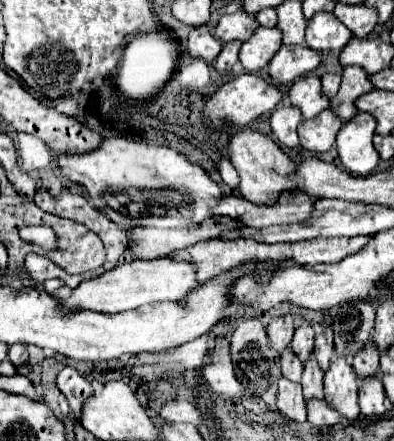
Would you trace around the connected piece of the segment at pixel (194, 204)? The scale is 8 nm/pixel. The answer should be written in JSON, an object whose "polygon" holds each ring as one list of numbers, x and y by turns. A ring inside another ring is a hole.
{"polygon":[[109,137,91,153,61,153,57,163,61,173,83,185,95,199,95,205,119,225,169,229,185,219,203,221,223,199,223,189,209,177,209,173,171,147],[169,191,175,191,177,195,169,195]]}

